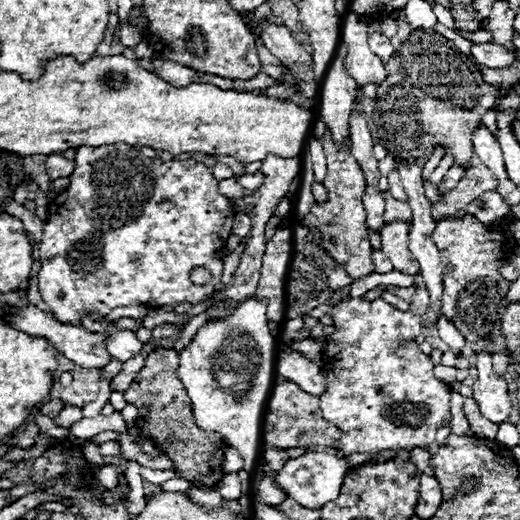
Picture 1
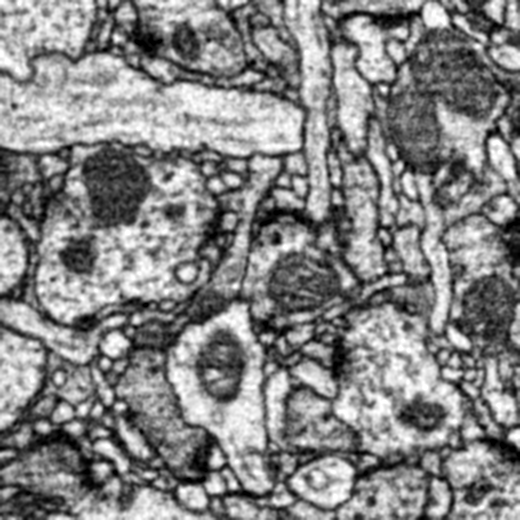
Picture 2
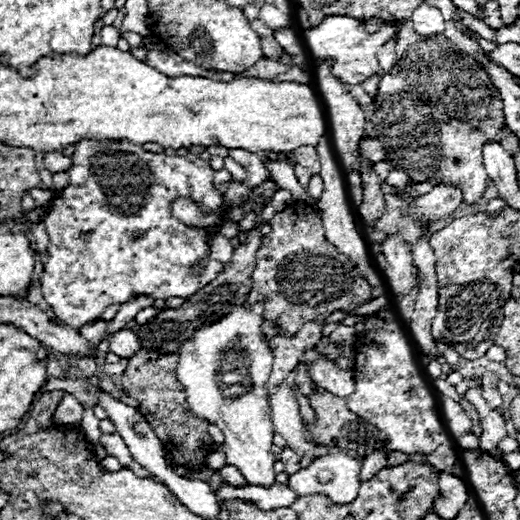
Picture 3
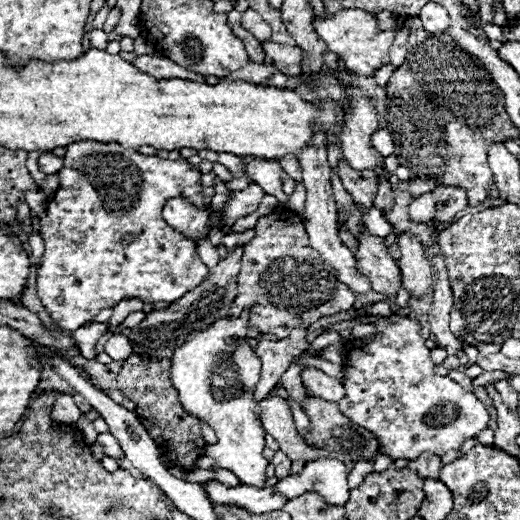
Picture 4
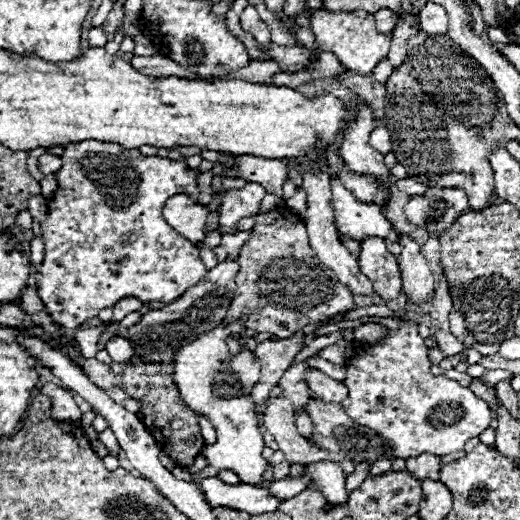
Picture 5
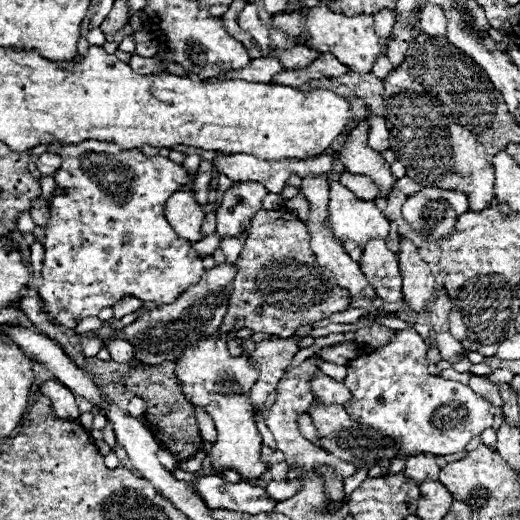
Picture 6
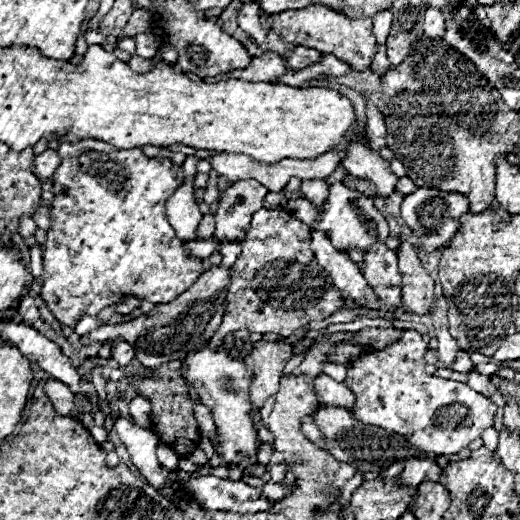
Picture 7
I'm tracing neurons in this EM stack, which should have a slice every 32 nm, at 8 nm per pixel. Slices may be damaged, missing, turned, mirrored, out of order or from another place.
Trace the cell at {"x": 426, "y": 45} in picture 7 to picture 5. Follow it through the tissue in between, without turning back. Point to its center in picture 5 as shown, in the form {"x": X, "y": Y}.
{"x": 446, "y": 116}

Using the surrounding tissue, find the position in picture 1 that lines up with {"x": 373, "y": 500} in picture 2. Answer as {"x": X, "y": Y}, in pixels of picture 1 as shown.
{"x": 361, "y": 498}

